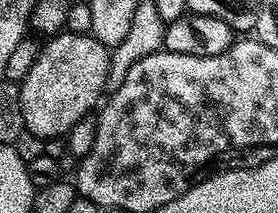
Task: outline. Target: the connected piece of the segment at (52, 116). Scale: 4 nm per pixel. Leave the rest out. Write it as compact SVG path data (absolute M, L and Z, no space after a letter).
M60 33L50 36L40 46L33 69L29 69L27 76L19 83L24 128L30 134L32 131L39 141L66 136L73 125L92 114L104 98L110 64L109 49L92 34Z

